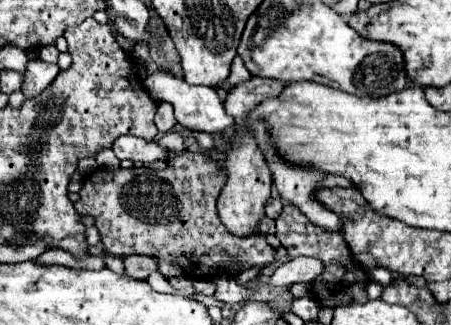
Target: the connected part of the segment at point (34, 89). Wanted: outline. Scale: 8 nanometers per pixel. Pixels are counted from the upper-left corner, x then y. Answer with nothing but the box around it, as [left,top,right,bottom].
[21,59,59,99]

